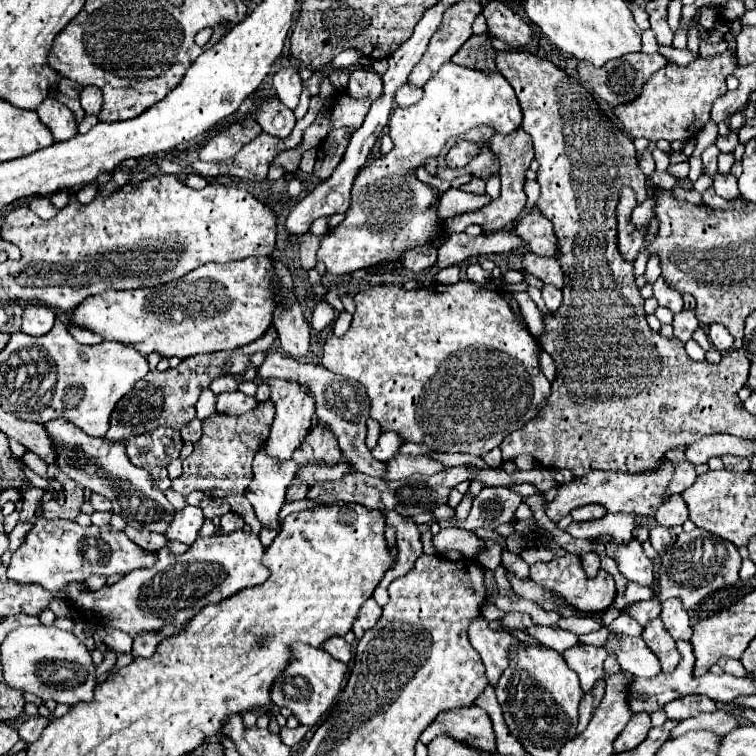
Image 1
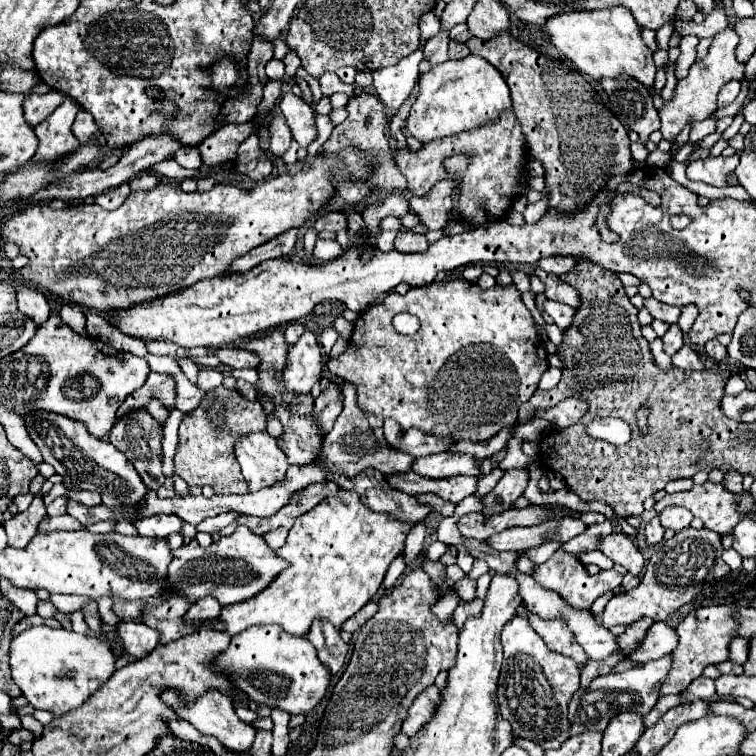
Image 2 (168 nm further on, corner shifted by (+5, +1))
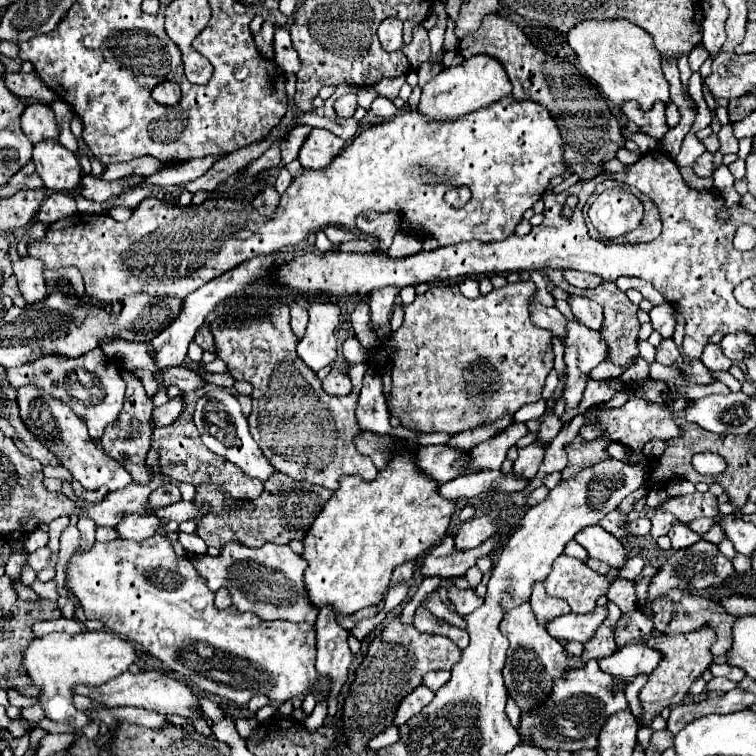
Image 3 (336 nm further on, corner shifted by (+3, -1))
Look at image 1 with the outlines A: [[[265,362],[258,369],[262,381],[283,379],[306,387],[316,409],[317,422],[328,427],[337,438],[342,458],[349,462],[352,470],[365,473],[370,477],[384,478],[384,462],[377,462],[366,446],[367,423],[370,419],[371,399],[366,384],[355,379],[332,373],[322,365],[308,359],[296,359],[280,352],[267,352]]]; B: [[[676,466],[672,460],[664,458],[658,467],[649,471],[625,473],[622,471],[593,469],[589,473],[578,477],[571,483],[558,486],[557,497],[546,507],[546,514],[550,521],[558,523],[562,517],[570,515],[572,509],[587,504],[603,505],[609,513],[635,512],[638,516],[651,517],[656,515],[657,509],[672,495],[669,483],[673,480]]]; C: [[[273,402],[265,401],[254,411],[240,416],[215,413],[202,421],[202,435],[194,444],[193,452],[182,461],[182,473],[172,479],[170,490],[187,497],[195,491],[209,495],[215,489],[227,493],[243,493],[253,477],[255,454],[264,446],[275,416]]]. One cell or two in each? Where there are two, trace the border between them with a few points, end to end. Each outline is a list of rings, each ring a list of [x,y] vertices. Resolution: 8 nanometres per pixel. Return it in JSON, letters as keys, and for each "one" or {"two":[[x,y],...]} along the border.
{"A":"one","B":"one","C":"one"}

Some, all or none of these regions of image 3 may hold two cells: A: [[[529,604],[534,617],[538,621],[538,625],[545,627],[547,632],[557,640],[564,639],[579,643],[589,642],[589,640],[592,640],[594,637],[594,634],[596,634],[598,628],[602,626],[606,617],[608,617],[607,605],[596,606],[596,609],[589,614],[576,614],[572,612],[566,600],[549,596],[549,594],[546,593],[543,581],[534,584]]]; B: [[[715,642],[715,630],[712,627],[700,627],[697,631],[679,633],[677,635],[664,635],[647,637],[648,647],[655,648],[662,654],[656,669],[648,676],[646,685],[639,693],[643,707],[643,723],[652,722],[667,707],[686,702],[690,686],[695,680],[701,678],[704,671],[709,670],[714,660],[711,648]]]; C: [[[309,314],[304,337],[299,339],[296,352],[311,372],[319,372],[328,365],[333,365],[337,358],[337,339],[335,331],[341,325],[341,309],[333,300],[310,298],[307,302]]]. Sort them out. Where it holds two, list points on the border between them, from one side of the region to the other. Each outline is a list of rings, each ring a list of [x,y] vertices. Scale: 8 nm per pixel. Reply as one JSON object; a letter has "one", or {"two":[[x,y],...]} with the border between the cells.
{"A":{"two":[[570,611],[555,616],[546,627]]},"B":"one","C":"one"}

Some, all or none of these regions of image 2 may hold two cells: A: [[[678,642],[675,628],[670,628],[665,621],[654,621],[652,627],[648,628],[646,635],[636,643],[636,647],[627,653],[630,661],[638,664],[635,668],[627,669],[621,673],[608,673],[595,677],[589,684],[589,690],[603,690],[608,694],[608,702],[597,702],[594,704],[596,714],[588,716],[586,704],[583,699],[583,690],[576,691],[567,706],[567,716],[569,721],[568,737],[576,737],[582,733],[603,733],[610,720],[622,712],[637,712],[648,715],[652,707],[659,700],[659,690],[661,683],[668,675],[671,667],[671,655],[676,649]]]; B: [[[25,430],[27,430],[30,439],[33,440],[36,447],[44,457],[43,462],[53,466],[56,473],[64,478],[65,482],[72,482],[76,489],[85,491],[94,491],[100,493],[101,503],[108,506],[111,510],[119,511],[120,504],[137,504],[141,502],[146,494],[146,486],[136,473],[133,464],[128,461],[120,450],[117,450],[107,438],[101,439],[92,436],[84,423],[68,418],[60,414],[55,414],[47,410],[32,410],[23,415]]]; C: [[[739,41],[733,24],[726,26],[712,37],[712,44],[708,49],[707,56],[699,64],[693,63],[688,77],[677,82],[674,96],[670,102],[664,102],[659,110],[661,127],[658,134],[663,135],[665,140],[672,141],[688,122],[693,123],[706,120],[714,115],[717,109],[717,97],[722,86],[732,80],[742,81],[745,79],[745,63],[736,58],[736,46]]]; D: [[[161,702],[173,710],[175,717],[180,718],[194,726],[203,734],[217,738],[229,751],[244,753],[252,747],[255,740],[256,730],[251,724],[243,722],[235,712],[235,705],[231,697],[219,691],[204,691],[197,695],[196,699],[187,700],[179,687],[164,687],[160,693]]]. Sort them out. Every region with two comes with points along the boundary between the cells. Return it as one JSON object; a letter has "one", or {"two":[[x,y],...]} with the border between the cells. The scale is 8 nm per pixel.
{"A":{"two":[[670,655],[667,654],[638,665]]},"B":"one","C":"one","D":"one"}

